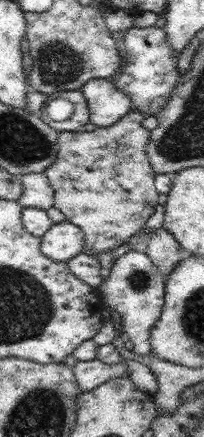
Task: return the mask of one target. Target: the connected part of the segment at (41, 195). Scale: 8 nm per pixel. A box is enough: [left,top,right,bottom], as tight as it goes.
[18,172,54,210]

